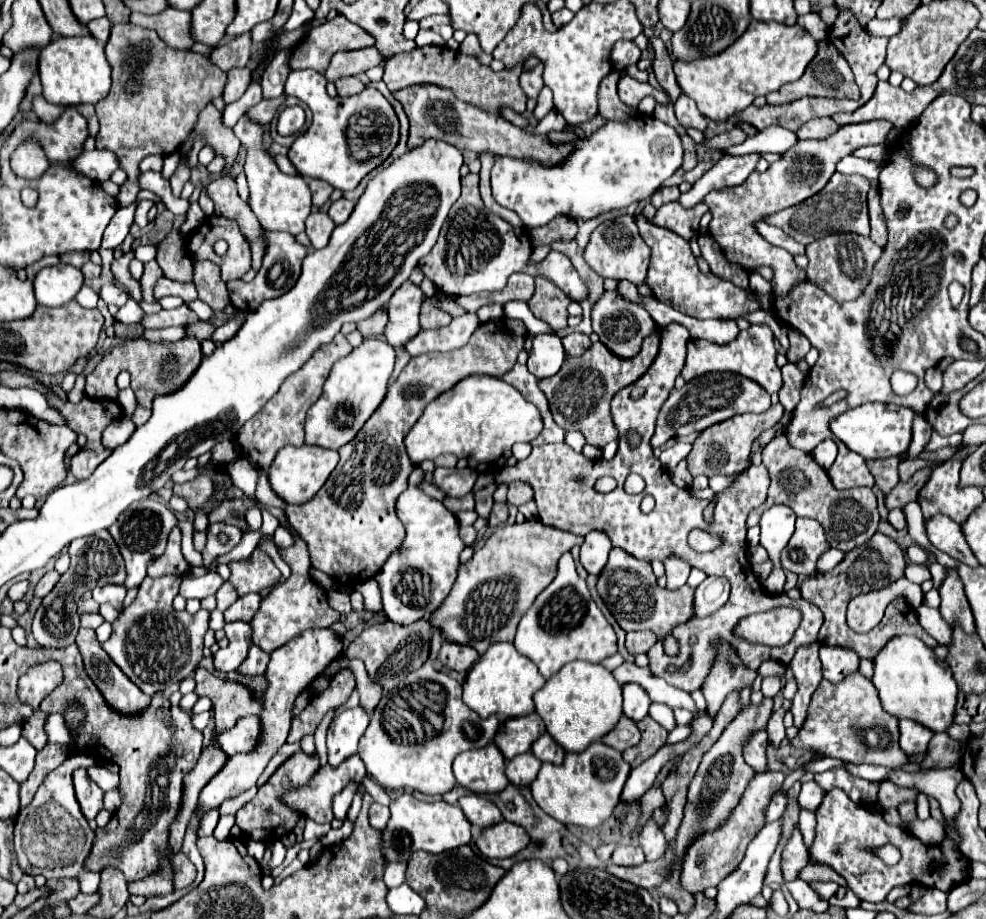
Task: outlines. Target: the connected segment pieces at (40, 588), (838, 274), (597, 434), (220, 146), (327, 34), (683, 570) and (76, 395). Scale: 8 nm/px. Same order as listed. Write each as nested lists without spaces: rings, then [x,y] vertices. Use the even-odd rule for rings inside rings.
[[[50,570],[50,572],[46,572],[44,576],[42,576],[42,580],[36,584],[36,588],[34,588],[34,598],[44,598],[54,586],[56,586],[56,582],[60,580],[60,574],[56,572],[56,570]]]
[[[838,232],[824,236],[822,240],[814,240],[814,244],[806,246],[808,256],[808,280],[826,290],[834,300],[854,300],[866,288],[872,268],[878,262],[882,248],[878,248],[870,238],[858,236],[852,232]]]
[[[654,330],[648,338],[644,338],[640,354],[630,360],[622,360],[622,358],[614,356],[602,342],[594,342],[578,358],[566,356],[558,374],[538,382],[540,390],[548,398],[554,422],[564,430],[582,432],[586,442],[596,448],[604,448],[608,442],[616,440],[618,432],[610,418],[610,400],[614,398],[614,394],[620,388],[630,386],[634,380],[638,380],[650,368],[650,364],[654,362],[656,354],[658,354],[658,348],[660,348],[660,330]]]
[[[208,104],[200,112],[200,120],[198,120],[194,132],[182,144],[182,150],[186,150],[186,148],[192,146],[192,138],[194,138],[196,132],[202,132],[210,146],[214,144],[216,154],[224,154],[226,156],[226,168],[230,168],[232,162],[234,162],[234,158],[236,158],[236,154],[238,154],[240,140],[234,136],[234,132],[230,128],[226,128],[222,124],[222,116],[220,116],[220,112],[218,112],[218,108],[214,104]]]
[[[342,14],[320,26],[310,28],[310,32],[304,38],[304,42],[292,48],[292,70],[312,68],[316,72],[324,72],[336,52],[360,50],[375,45],[373,36],[358,28],[354,22],[346,20]]]
[[[670,556],[670,558],[666,558],[664,568],[666,568],[666,576],[668,576],[666,588],[676,590],[686,584],[688,574],[690,574],[690,564],[686,564],[686,560],[680,560],[680,556]]]
[[[80,374],[80,376],[76,378],[76,384],[74,384],[72,392],[68,394],[68,400],[70,400],[72,404],[78,404],[78,400],[82,400],[82,398],[84,398],[84,374]]]

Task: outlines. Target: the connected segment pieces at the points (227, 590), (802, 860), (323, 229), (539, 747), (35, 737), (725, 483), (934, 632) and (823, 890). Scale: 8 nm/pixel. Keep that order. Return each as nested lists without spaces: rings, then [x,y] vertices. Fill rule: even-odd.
[[[224,582],[218,592],[216,592],[216,598],[218,598],[218,610],[226,610],[228,606],[232,606],[236,600],[238,600],[238,594],[234,590],[234,586],[230,582]]]
[[[794,828],[792,838],[788,840],[788,844],[784,846],[782,852],[782,876],[786,882],[790,882],[798,878],[799,871],[806,866],[808,862],[808,848],[802,840],[802,834],[798,828]]]
[[[316,212],[306,218],[306,234],[310,238],[312,248],[324,248],[330,240],[330,234],[334,230],[334,222],[328,218],[326,212]]]
[[[542,734],[534,744],[532,744],[532,754],[540,762],[550,762],[550,764],[562,764],[564,760],[564,748],[554,742],[550,734]]]
[[[33,708],[33,714],[26,720],[24,728],[22,728],[22,736],[26,736],[36,750],[42,750],[42,746],[48,742],[48,736],[46,736],[46,730],[44,730],[44,722],[48,718],[49,714],[42,712],[38,708]]]
[[[734,474],[734,476],[712,476],[708,486],[710,486],[714,492],[720,492],[720,490],[728,488],[728,486],[732,484],[732,480],[736,480],[736,476],[738,476],[738,474]]]
[[[920,606],[916,610],[918,614],[918,622],[922,624],[922,628],[940,644],[940,646],[950,646],[952,644],[952,628],[950,624],[946,624],[946,620],[942,618],[940,610],[936,608],[928,608],[928,606]]]
[[[810,882],[810,888],[814,888],[822,900],[830,900],[840,886],[836,882]]]

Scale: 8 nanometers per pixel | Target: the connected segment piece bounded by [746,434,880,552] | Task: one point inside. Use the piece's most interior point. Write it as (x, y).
(849, 517)

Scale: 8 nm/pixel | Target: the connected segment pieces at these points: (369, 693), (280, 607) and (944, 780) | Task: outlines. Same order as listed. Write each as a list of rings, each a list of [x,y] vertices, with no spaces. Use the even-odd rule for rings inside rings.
[[[340,656],[338,660],[332,662],[332,670],[334,670],[334,674],[336,674],[338,670],[350,670],[350,672],[354,674],[356,688],[358,688],[358,692],[360,692],[360,704],[366,708],[366,712],[372,712],[372,710],[376,708],[376,704],[378,704],[380,698],[382,698],[382,686],[380,686],[380,684],[374,684],[374,682],[368,678],[368,672],[366,672],[366,668],[362,666],[362,660]]]
[[[294,538],[294,546],[292,548],[284,548],[282,550],[282,558],[286,560],[286,564],[292,568],[292,576],[276,586],[270,596],[260,604],[260,610],[256,612],[252,624],[252,644],[262,648],[264,652],[274,652],[276,648],[284,646],[288,640],[292,640],[296,634],[310,630],[310,628],[330,628],[334,622],[340,620],[340,612],[334,612],[328,606],[326,600],[326,590],[322,590],[318,584],[314,584],[308,578],[308,568],[310,568],[310,556],[308,556],[308,548],[306,542],[302,538]]]
[[[953,768],[938,770],[918,770],[918,772],[906,772],[906,770],[892,770],[888,778],[892,784],[902,788],[916,788],[918,792],[924,792],[926,796],[934,796],[940,802],[942,814],[948,822],[952,822],[958,816],[960,802],[956,798],[956,787],[963,774],[961,770]]]

